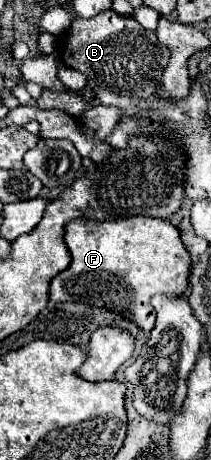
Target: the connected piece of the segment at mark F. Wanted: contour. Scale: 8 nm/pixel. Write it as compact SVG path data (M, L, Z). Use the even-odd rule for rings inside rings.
M74 219L66 223L64 239L72 255L72 265L52 279L52 301L84 301L88 305L100 305L132 319L144 331L150 331L154 327L150 297L156 293L182 295L188 287L190 255L180 241L180 231L168 219Z

